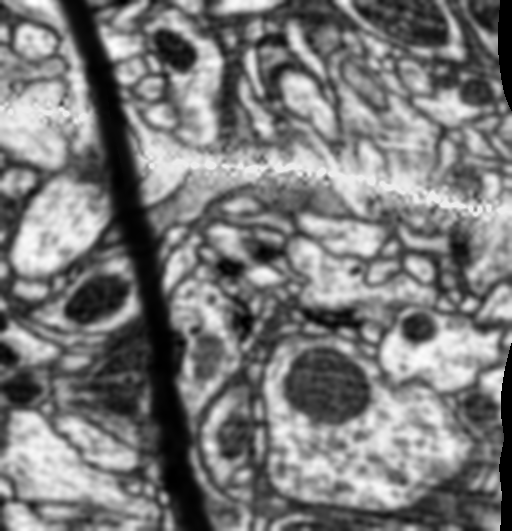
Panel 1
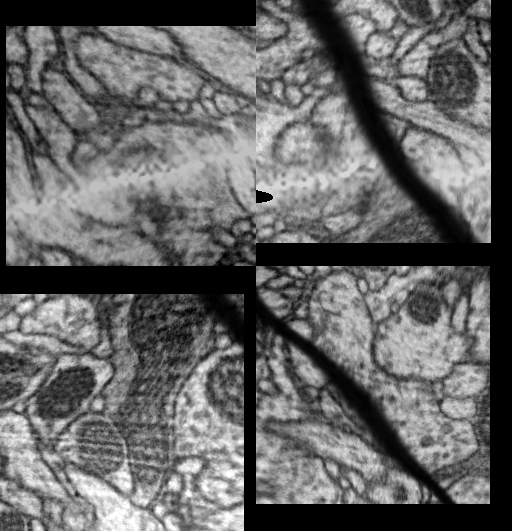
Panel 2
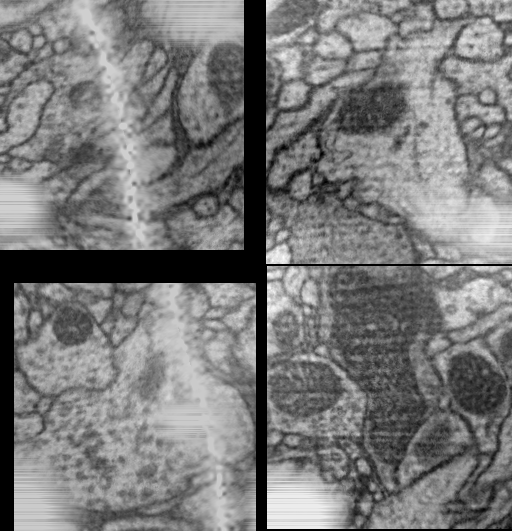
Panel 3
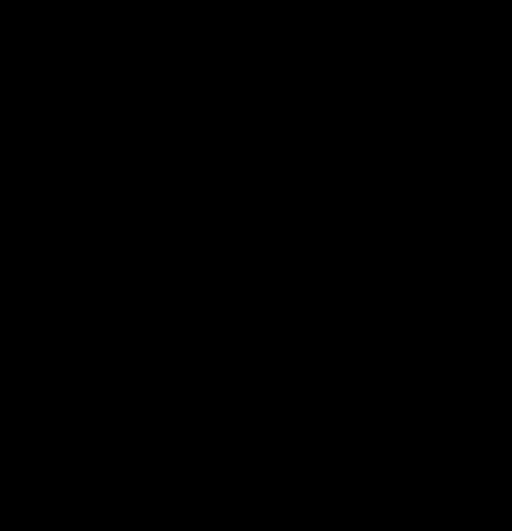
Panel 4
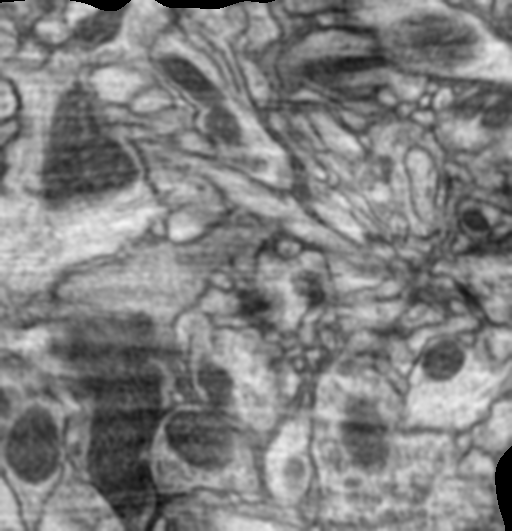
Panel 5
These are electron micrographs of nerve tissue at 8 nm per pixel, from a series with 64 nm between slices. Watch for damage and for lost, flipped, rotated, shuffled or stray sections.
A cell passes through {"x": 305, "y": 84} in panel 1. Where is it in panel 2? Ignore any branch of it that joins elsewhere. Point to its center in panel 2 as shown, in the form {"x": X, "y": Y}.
{"x": 59, "y": 91}

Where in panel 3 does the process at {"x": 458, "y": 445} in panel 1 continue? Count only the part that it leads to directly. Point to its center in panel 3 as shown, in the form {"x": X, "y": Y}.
{"x": 117, "y": 448}

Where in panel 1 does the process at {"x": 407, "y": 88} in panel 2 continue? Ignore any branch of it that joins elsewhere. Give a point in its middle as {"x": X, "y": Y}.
{"x": 159, "y": 114}

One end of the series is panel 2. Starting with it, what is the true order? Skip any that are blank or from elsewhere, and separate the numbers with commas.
2, 3, 5, 1

